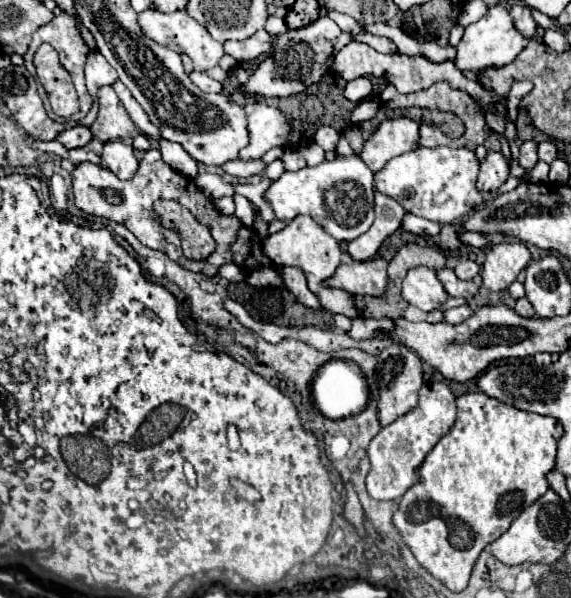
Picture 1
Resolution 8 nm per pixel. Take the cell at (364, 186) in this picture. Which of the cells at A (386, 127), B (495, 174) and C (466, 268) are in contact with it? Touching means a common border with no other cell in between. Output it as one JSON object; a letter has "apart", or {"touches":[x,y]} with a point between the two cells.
{"A":{"touches":[366,164]},"B":"apart","C":"apart"}

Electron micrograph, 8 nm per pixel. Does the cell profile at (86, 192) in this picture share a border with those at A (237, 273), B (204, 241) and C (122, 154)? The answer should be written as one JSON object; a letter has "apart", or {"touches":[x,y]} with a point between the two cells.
{"A":{"touches":[223,265]},"B":{"touches":[179,232]},"C":{"touches":[117,176]}}

